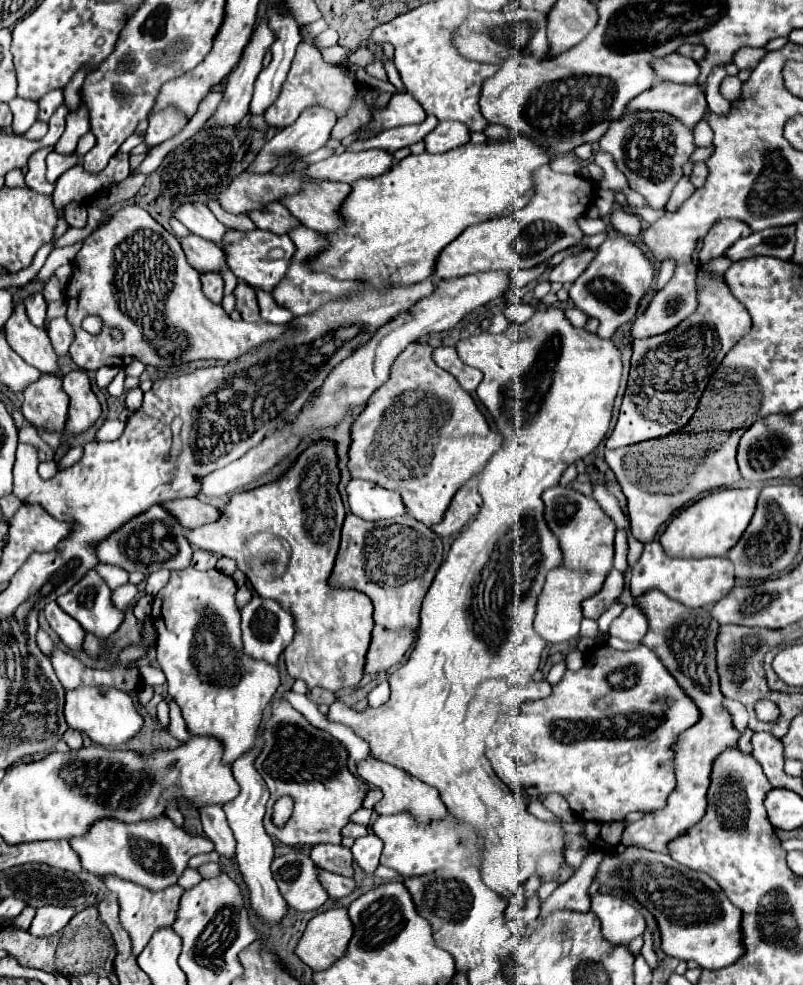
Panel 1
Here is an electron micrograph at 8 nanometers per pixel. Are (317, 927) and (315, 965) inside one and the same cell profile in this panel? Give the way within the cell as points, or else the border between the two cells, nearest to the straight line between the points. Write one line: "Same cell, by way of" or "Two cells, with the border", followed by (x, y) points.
Same cell, by way of (311, 945)

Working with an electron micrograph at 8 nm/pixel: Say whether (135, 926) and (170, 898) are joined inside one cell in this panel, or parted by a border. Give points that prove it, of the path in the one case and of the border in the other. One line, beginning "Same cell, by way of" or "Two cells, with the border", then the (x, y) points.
Same cell, by way of (148, 909)

